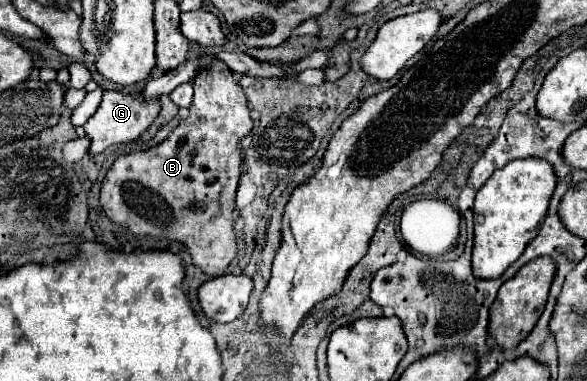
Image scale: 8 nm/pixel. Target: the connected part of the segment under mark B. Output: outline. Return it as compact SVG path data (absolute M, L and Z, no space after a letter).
M215 61L207 71L201 71L193 79L195 95L189 107L189 115L169 133L169 137L147 151L129 153L117 157L101 183L101 207L107 217L135 235L153 235L181 241L189 247L193 265L207 275L223 275L229 263L237 257L237 233L235 233L235 191L241 175L241 141L251 133L253 121L249 117L247 99L239 83L235 83L231 69Z

